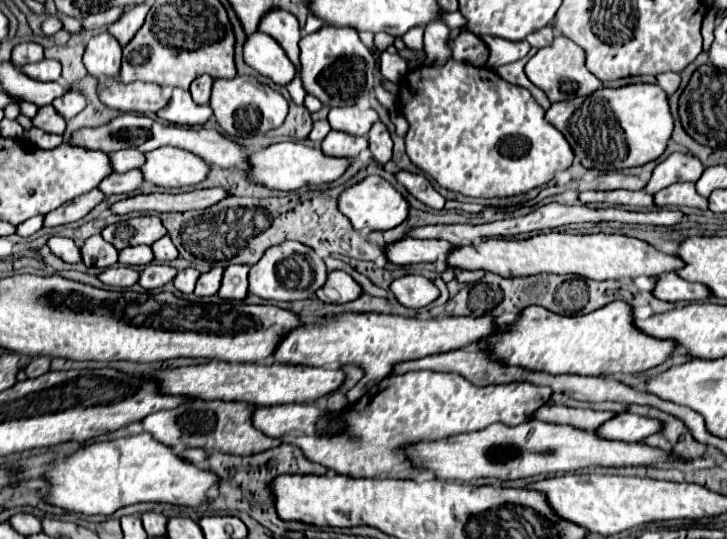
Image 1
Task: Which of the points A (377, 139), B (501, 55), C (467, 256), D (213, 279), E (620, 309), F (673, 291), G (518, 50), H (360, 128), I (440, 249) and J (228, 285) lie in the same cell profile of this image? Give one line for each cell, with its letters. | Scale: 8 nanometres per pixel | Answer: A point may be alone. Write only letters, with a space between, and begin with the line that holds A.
A
B G
C
D
E
F
H
I
J

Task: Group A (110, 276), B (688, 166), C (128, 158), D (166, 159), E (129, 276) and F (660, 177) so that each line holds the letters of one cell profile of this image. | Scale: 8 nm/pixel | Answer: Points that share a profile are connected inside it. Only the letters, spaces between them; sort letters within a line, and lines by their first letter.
A E
B F
C
D

